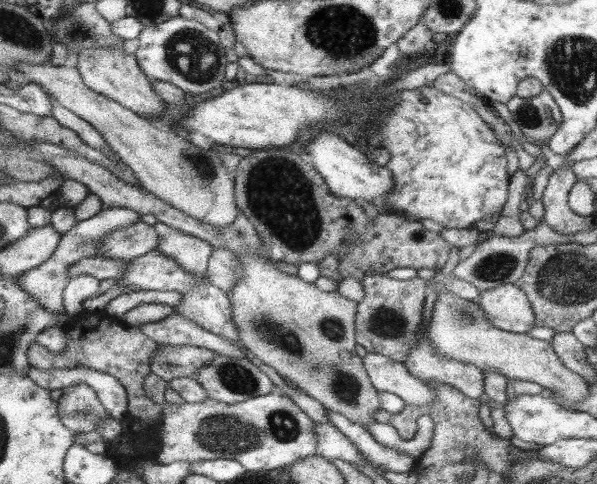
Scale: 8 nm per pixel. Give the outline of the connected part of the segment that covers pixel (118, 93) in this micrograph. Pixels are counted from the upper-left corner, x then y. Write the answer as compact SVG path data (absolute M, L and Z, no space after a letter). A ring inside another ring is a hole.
M82 48L79 51L78 71L91 90L114 100L144 119L163 116L166 102L155 92L148 76L139 68L135 55L116 48Z

